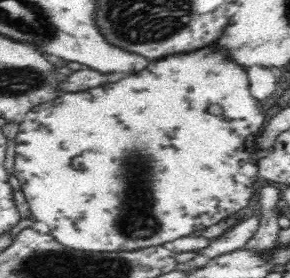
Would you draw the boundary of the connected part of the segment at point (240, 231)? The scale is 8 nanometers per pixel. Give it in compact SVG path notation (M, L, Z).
M253 215L227 229L221 236L212 240L205 249L190 252L198 252L200 255L215 258L234 250L244 249L244 245L251 241L256 234L259 223L260 216Z

